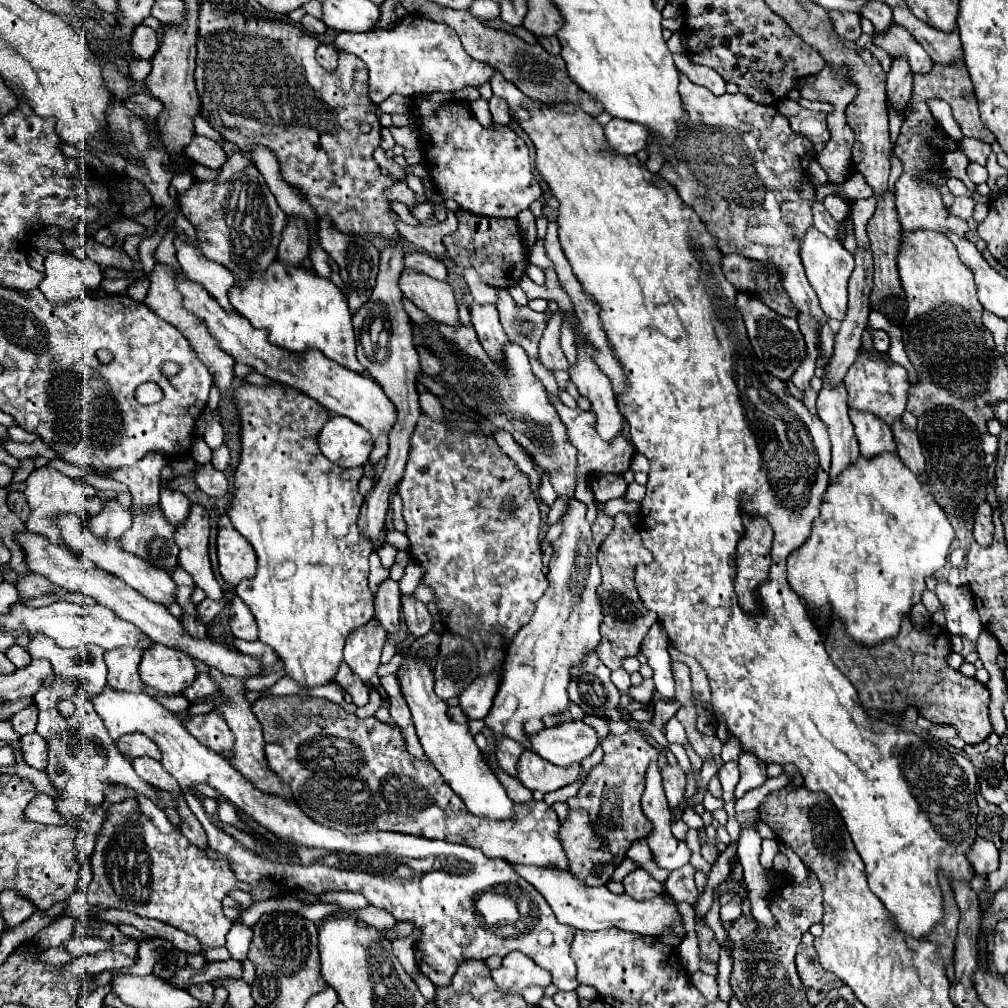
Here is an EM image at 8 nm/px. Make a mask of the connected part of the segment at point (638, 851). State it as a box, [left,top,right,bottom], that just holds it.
[626,839,670,882]

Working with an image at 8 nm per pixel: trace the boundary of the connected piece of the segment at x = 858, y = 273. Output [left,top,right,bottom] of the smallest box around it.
[826,246,874,384]

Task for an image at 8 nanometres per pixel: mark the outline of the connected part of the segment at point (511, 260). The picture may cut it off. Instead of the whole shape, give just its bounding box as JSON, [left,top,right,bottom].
[442,210,528,288]

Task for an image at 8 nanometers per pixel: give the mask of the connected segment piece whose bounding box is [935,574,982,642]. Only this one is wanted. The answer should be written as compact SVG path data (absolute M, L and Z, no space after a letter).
M938 574L935 593L944 606L948 632L960 634L976 642L978 634L982 632L982 624L978 618L978 610L974 608L974 600L968 594L964 594L960 586L948 584L942 574Z

